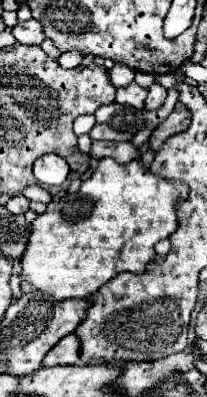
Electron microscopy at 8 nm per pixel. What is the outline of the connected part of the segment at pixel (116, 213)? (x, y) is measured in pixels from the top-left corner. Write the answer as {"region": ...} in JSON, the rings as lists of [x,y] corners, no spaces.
{"region":[[[103,158],[97,168],[93,170],[93,174],[83,180],[79,192],[65,200],[65,202],[49,202],[47,204],[47,210],[43,214],[39,214],[33,222],[33,228],[31,228],[31,238],[29,238],[29,244],[27,244],[27,250],[25,250],[25,256],[21,260],[21,278],[27,280],[35,290],[39,292],[45,292],[49,296],[53,296],[55,300],[67,300],[67,298],[89,298],[91,294],[95,294],[95,290],[99,290],[103,284],[107,284],[111,278],[115,278],[117,274],[121,272],[133,272],[133,274],[143,274],[145,266],[149,264],[149,260],[155,256],[155,250],[153,246],[167,238],[169,234],[173,234],[173,230],[177,230],[177,204],[187,198],[187,184],[185,182],[171,182],[171,180],[165,180],[165,178],[159,178],[157,174],[153,174],[151,170],[147,170],[141,160],[131,160],[129,164],[119,164],[115,162],[113,158]]]}

